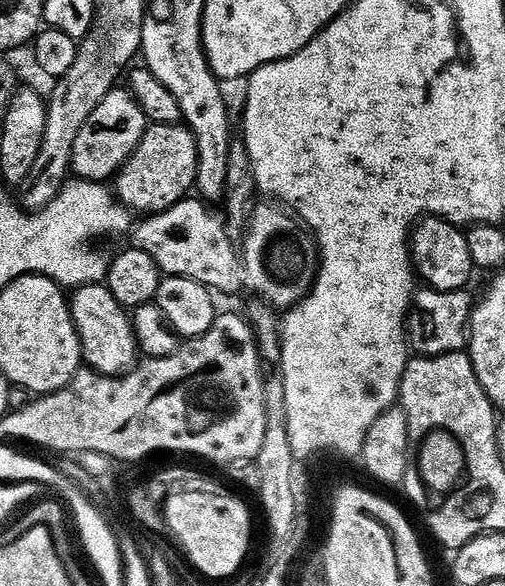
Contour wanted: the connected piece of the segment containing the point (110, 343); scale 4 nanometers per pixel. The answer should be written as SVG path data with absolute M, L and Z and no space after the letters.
M105 284L75 288L69 302L70 314L82 344L82 360L89 368L95 373L103 373L106 377L121 377L139 364L140 350L134 337L131 314Z

